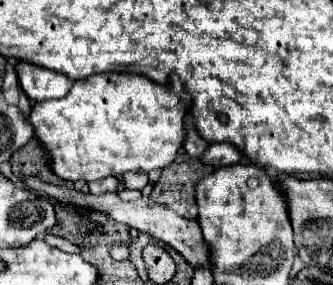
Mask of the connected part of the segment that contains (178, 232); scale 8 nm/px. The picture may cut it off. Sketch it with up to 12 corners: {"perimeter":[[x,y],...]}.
{"perimeter":[[68,192],[66,204],[102,212],[178,250],[192,266],[208,264],[196,220],[152,204]]}

